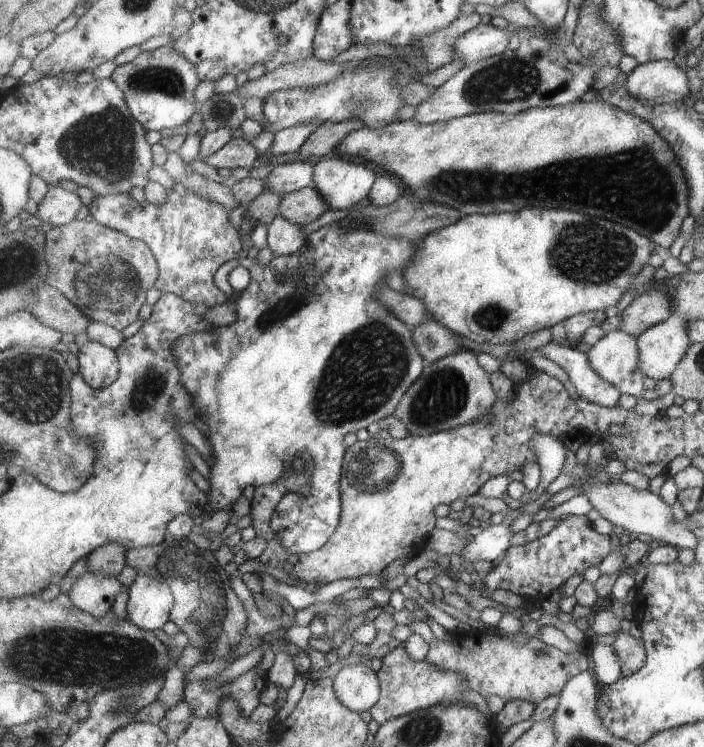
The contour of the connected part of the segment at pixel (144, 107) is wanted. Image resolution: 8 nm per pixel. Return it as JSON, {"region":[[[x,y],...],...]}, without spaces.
{"region":[[[173,43],[141,52],[132,61],[116,67],[111,78],[126,95],[131,114],[147,131],[183,126],[195,114],[195,90],[201,78],[195,63],[187,60]]]}

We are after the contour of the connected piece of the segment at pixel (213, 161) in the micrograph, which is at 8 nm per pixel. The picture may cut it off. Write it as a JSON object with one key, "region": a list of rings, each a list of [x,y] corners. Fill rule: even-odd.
{"region":[[[235,138],[204,162],[215,169],[223,167],[233,170],[233,168],[241,166],[241,168],[249,167],[251,170],[251,168],[257,167],[256,160],[259,155],[260,152],[255,150],[245,138]]]}

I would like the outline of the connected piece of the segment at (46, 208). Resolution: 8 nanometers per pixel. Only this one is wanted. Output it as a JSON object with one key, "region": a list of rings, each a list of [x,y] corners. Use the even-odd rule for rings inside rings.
{"region":[[[53,185],[45,200],[38,204],[34,216],[51,227],[61,226],[69,224],[83,208],[85,202],[79,194],[65,190],[60,185]]]}

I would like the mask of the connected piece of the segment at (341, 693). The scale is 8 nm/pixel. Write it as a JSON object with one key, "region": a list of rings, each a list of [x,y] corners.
{"region":[[[364,663],[349,665],[334,677],[339,701],[357,713],[369,711],[382,696],[378,674]]]}

